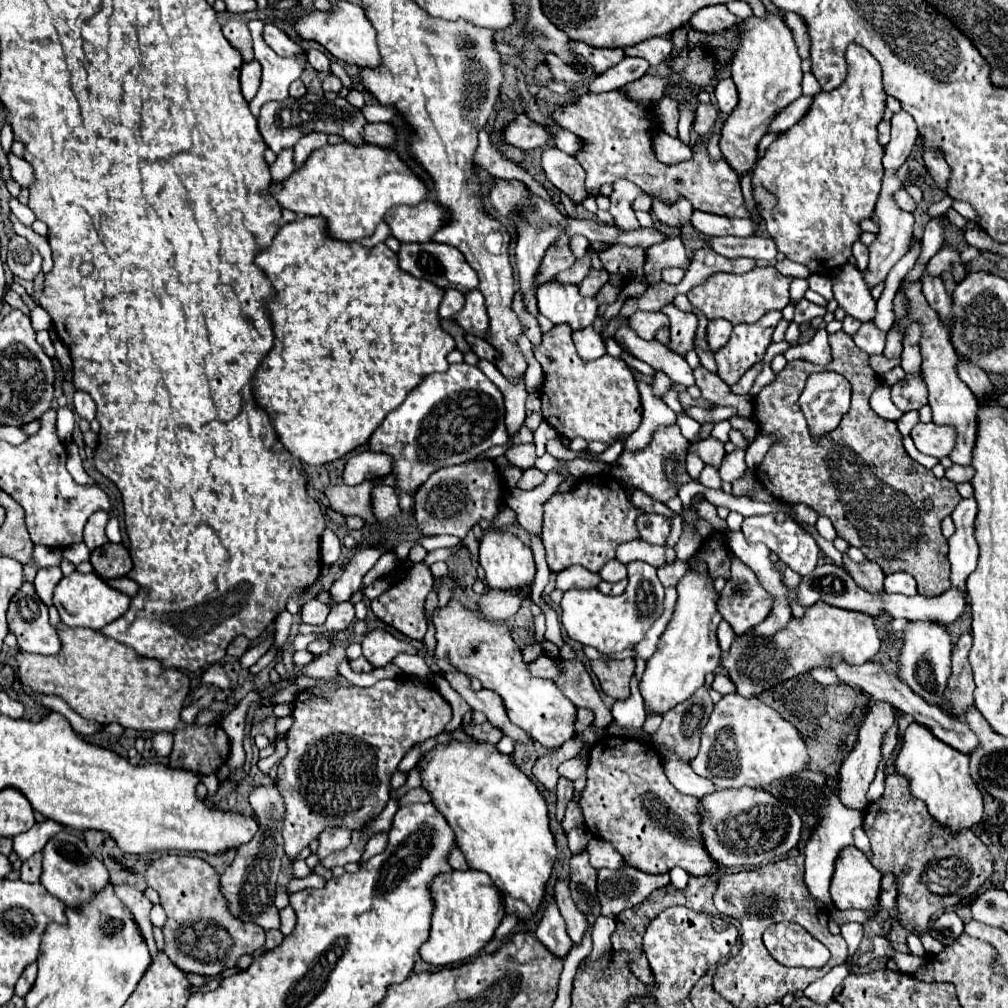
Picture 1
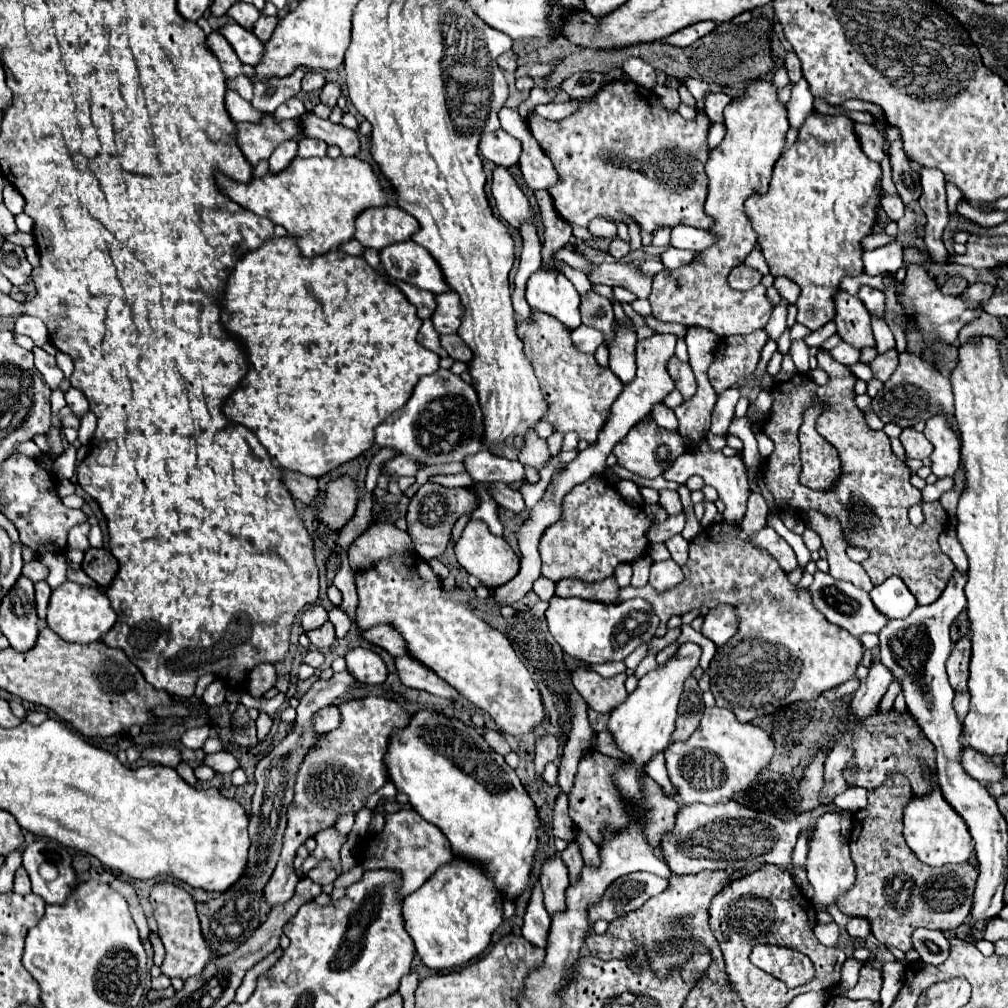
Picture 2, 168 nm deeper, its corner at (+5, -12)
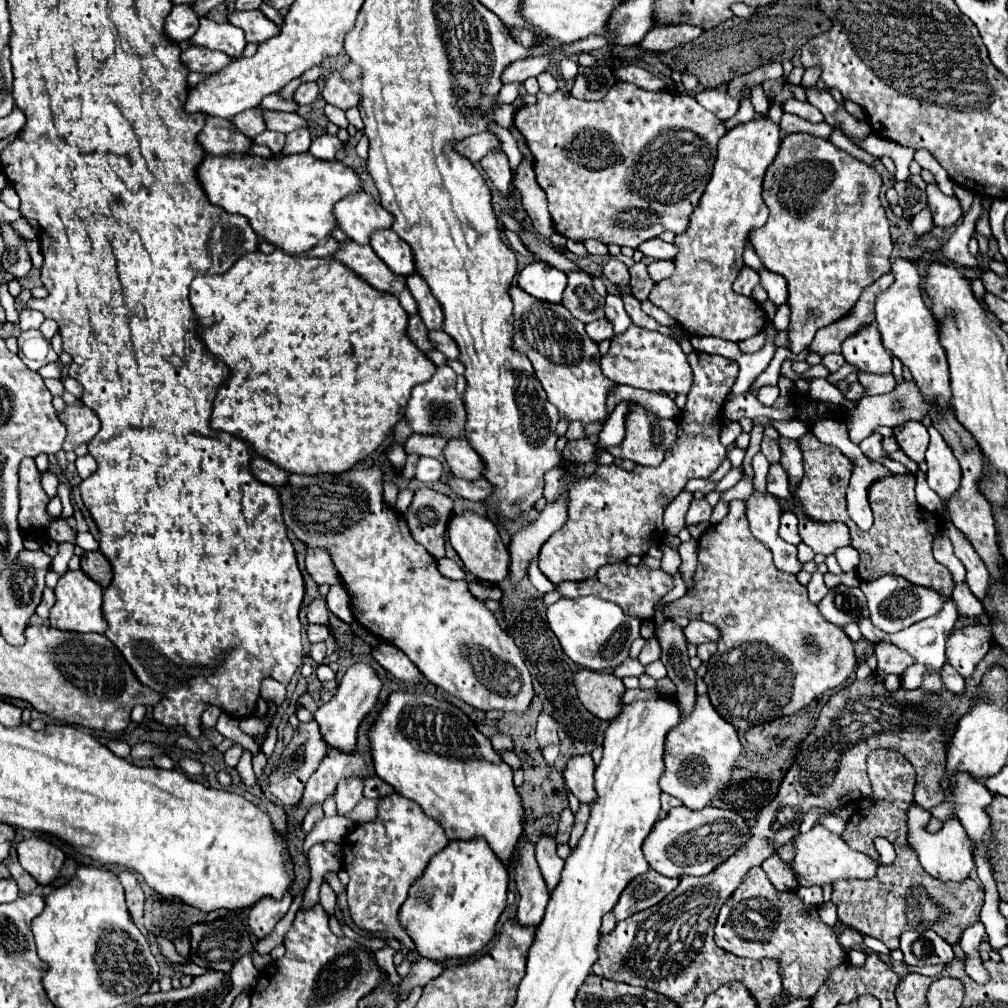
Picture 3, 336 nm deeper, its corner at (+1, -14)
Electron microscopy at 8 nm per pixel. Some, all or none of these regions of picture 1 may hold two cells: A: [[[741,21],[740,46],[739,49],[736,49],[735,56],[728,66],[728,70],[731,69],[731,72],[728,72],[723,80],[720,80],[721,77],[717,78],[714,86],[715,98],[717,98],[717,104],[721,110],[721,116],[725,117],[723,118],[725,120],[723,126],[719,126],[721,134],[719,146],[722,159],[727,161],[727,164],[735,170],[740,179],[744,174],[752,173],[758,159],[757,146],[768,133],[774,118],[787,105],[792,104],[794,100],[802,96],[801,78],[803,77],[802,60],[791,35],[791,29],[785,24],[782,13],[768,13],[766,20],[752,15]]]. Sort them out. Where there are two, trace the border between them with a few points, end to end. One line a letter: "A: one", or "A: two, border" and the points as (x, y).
A: two, border (728, 74), (736, 88), (737, 101), (733, 109), (724, 116)

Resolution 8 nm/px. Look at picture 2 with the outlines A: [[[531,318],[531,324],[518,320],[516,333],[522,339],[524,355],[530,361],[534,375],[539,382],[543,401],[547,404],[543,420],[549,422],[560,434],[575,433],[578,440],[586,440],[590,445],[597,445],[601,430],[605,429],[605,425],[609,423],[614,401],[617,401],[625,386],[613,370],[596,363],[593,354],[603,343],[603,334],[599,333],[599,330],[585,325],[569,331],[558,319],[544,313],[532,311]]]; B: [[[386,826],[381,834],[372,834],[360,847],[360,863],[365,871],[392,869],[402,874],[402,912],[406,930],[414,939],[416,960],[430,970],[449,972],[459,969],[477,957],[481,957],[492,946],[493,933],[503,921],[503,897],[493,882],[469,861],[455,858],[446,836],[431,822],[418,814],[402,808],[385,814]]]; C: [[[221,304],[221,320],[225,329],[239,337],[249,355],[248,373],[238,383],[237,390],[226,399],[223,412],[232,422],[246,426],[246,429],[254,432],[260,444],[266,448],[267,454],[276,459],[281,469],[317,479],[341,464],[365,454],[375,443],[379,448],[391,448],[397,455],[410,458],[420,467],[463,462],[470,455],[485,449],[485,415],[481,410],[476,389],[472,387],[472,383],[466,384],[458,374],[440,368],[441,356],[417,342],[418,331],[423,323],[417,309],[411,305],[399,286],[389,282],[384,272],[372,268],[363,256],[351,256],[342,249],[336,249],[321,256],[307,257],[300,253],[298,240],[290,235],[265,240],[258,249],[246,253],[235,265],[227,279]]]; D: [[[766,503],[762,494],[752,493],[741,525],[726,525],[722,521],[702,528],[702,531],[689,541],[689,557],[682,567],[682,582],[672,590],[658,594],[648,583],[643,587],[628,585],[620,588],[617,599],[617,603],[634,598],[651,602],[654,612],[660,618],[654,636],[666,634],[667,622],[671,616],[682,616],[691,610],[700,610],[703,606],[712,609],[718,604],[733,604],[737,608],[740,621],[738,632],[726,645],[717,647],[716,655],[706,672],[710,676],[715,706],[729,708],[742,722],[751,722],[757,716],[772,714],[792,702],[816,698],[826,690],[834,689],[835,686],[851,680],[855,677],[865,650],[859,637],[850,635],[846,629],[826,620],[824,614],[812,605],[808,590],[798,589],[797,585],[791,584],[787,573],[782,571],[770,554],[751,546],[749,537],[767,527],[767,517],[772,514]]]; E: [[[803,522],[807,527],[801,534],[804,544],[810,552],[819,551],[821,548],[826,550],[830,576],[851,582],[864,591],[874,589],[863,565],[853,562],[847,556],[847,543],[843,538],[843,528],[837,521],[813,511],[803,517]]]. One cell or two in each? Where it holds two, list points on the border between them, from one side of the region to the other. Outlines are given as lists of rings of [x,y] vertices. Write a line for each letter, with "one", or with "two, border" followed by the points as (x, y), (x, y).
A: two, border (571, 331), (570, 341), (573, 345), (580, 352), (592, 355)
B: two, border (455, 858), (450, 863), (443, 865), (431, 877), (403, 897)
C: two, border (439, 368), (424, 375), (415, 384), (407, 400), (374, 430), (375, 442)
D: one
E: two, border (807, 527), (810, 527), (819, 535), (823, 547)

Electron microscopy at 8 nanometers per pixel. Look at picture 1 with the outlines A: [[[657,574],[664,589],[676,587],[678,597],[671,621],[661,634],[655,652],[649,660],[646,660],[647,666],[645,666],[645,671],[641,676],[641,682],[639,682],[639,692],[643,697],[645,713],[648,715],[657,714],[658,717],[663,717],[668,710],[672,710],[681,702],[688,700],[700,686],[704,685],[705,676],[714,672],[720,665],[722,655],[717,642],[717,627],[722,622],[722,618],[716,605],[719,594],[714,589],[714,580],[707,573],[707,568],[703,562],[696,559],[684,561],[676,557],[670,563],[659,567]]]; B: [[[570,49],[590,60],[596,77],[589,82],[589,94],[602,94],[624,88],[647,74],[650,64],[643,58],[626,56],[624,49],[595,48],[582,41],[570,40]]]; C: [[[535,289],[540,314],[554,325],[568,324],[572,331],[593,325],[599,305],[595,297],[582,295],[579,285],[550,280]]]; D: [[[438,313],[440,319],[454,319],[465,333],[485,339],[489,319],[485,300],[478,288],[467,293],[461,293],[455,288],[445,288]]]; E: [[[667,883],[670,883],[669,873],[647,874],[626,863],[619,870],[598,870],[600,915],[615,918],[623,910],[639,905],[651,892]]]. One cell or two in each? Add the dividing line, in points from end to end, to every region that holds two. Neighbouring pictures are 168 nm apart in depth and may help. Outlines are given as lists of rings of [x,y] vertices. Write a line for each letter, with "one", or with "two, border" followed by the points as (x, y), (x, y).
A: two, border (688, 561), (687, 569), (676, 586)
B: two, border (625, 57), (610, 66), (596, 75)
C: one
D: two, border (464, 293), (462, 306), (452, 316), (453, 318)
E: one

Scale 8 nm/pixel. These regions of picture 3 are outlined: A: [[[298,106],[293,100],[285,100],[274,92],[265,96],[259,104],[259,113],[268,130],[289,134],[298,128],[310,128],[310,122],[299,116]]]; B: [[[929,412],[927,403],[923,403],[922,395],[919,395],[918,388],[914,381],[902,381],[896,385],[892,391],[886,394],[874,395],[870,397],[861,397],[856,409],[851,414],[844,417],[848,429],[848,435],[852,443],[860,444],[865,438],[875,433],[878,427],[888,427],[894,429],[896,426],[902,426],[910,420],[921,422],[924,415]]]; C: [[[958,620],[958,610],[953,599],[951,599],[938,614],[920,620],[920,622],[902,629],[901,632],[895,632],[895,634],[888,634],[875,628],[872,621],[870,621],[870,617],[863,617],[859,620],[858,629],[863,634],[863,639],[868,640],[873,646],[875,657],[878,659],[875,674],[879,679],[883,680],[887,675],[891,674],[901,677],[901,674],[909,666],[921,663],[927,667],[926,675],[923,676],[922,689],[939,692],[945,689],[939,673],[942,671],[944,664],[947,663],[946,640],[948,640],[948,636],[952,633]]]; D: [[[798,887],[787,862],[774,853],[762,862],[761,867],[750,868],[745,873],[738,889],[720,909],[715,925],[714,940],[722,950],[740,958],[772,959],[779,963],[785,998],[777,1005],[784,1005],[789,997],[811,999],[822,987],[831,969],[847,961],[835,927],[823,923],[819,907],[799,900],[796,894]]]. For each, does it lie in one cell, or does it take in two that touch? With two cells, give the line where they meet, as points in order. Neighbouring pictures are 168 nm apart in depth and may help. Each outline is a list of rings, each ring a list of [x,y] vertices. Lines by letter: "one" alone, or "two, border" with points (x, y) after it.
A: two, border (259, 107), (263, 106), (265, 108), (296, 113)
B: one
C: two, border (873, 647), (881, 639), (891, 640), (899, 647), (908, 651), (916, 662)
D: two, border (761, 866), (767, 879), (779, 891), (795, 891)

